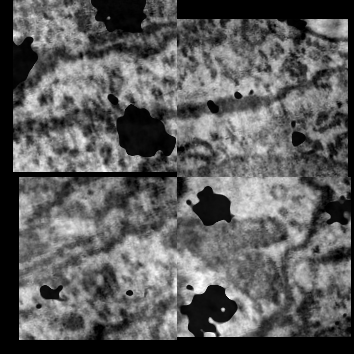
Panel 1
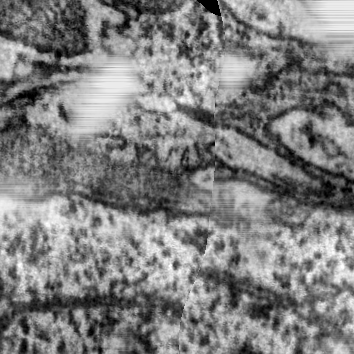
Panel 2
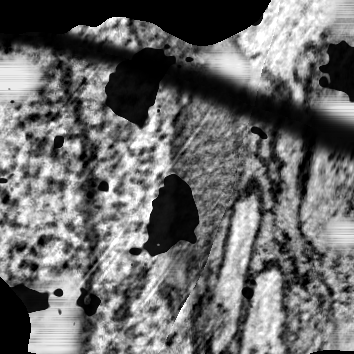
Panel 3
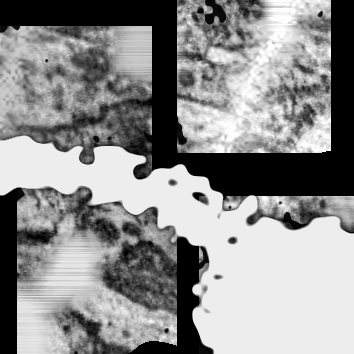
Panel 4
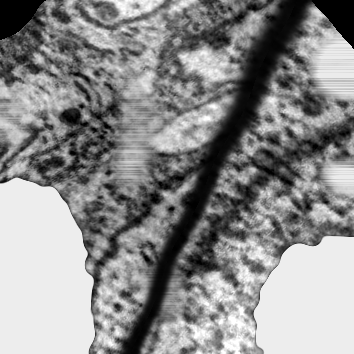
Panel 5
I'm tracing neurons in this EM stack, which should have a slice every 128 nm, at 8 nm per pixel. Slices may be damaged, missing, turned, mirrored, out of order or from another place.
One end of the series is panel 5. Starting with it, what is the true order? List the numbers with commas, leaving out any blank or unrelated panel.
5, 2, 3, 4, 1

